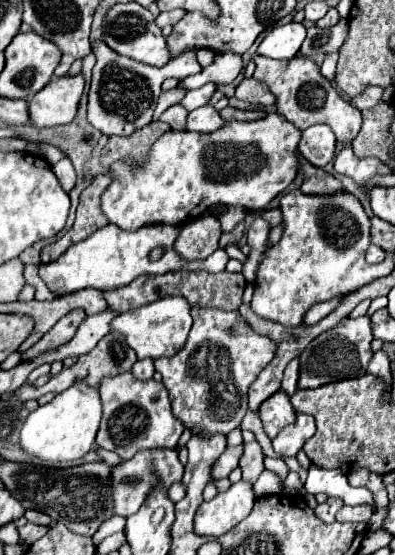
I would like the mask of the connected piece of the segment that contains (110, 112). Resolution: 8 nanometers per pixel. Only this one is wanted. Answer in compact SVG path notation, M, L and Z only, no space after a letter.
M96 41L94 55L98 61L92 71L92 83L88 95L88 121L104 135L132 135L136 131L134 123L152 121L152 113L156 109L160 85L164 79L174 77L180 81L202 71L202 67L196 61L196 53L192 51L182 53L176 59L170 59L162 69L130 61L128 57L114 53L104 41Z

